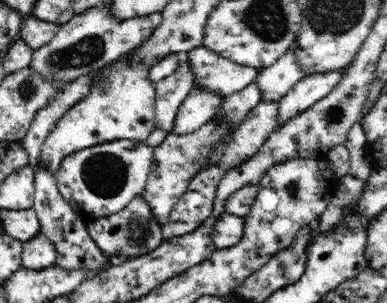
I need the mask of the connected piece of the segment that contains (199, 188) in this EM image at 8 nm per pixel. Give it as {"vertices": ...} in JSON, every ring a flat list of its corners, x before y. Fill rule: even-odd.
{"vertices":[[214,165,190,180,188,190,175,202,169,214,166,231,170,236,180,237,193,232,212,214,216,188,224,174,221,167]]}

